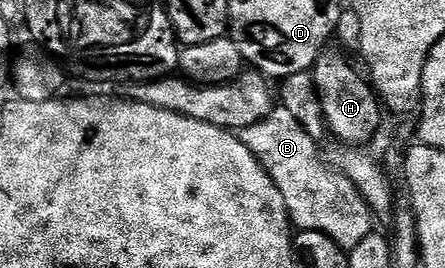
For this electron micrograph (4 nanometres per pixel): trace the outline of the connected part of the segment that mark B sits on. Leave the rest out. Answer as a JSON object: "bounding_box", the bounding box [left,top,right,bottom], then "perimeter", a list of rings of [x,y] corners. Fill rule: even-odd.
{"bounding_box":[238,107,374,252],"perimeter":[[[273,107],[266,118],[244,127],[238,135],[278,186],[286,203],[289,223],[297,231],[324,233],[349,252],[374,230],[374,217],[360,191],[325,162],[318,150],[319,143],[306,133],[290,110]]]}

